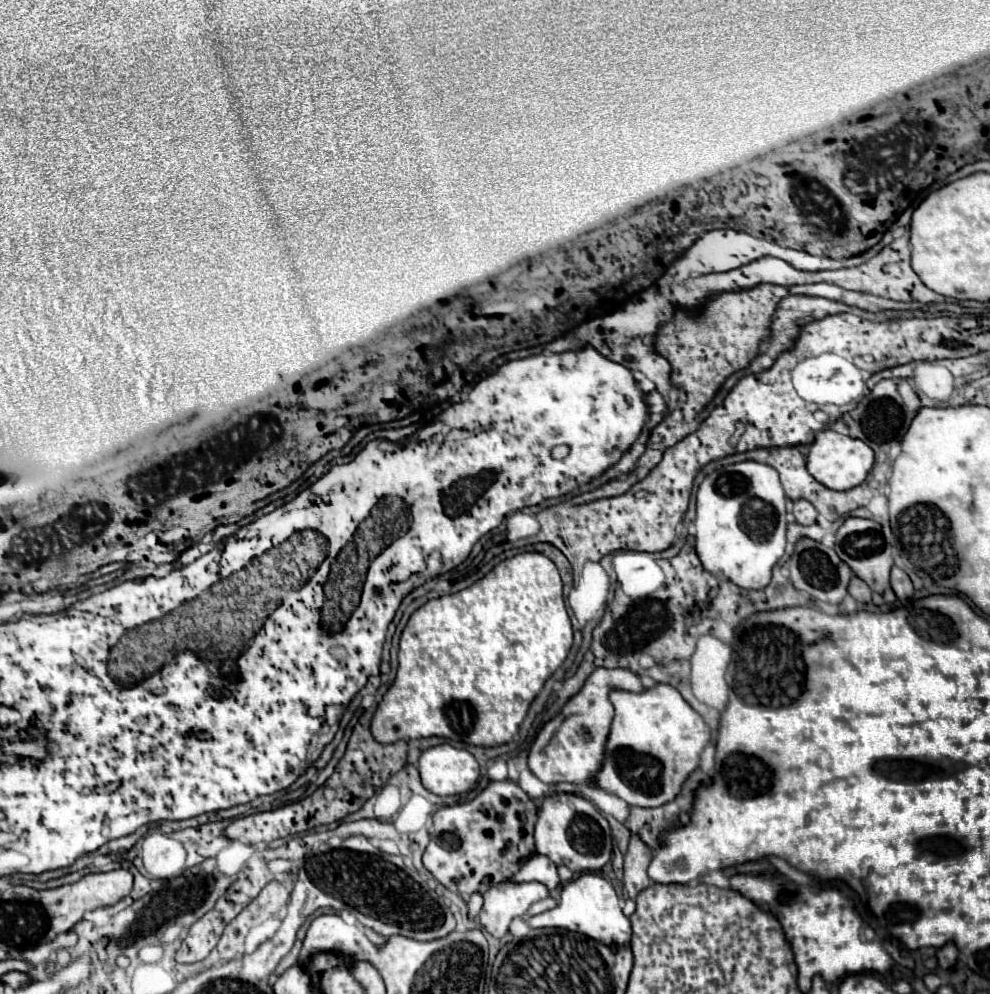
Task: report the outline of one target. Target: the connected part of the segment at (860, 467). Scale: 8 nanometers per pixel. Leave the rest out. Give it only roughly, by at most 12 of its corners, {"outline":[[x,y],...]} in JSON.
{"outline":[[821,430],[809,474],[829,490],[851,490],[873,468],[873,450]]}

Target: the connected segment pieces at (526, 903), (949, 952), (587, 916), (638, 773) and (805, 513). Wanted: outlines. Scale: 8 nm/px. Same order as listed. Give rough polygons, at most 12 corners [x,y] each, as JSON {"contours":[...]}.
{"contours":[[[501,882],[483,894],[479,922],[507,934],[549,890],[539,882]],[[953,942],[937,950],[943,970],[957,962],[957,946]],[[583,872],[529,928],[565,928],[629,946],[629,917],[612,884]],[[669,684],[613,690],[595,786],[671,802],[709,742]],[[807,500],[793,502],[793,516],[809,526],[817,520],[817,510]]]}

